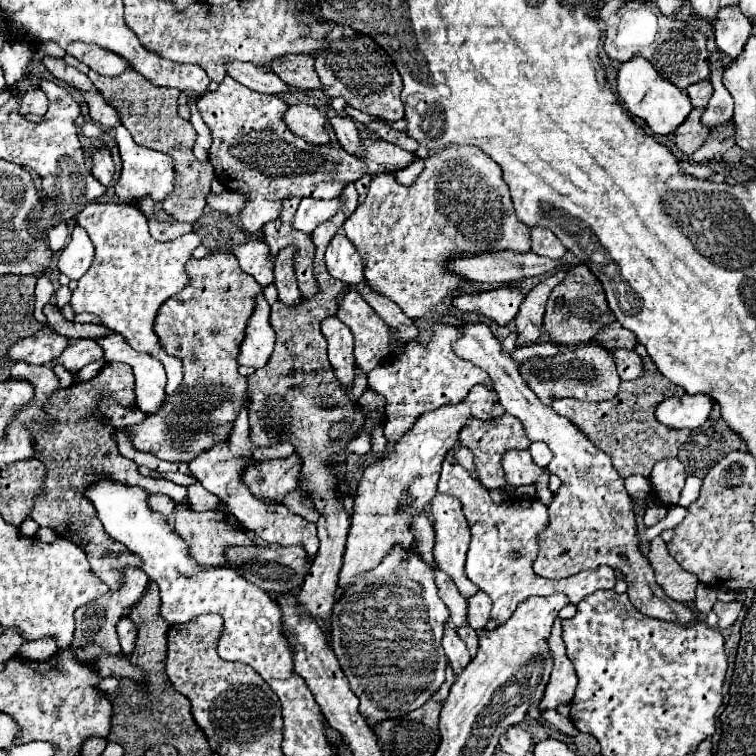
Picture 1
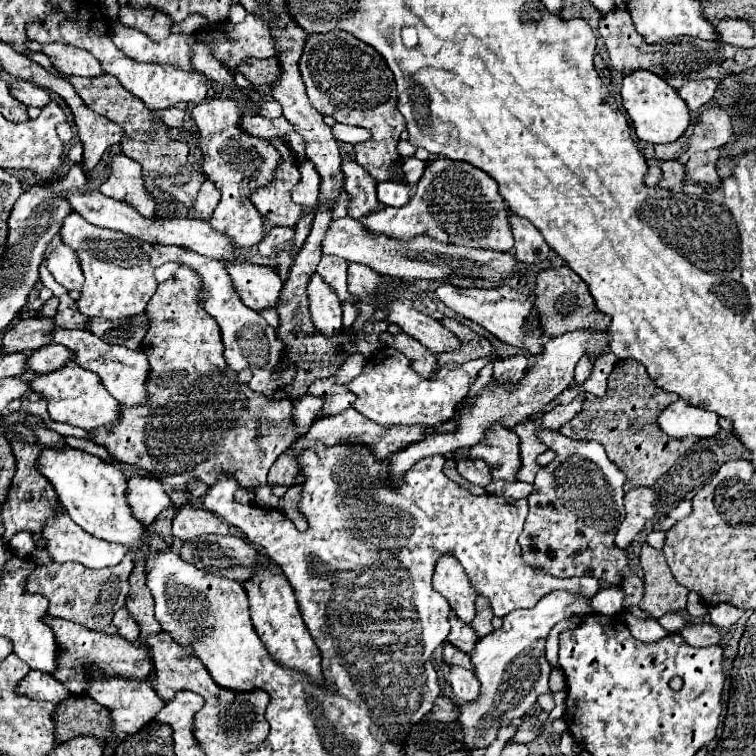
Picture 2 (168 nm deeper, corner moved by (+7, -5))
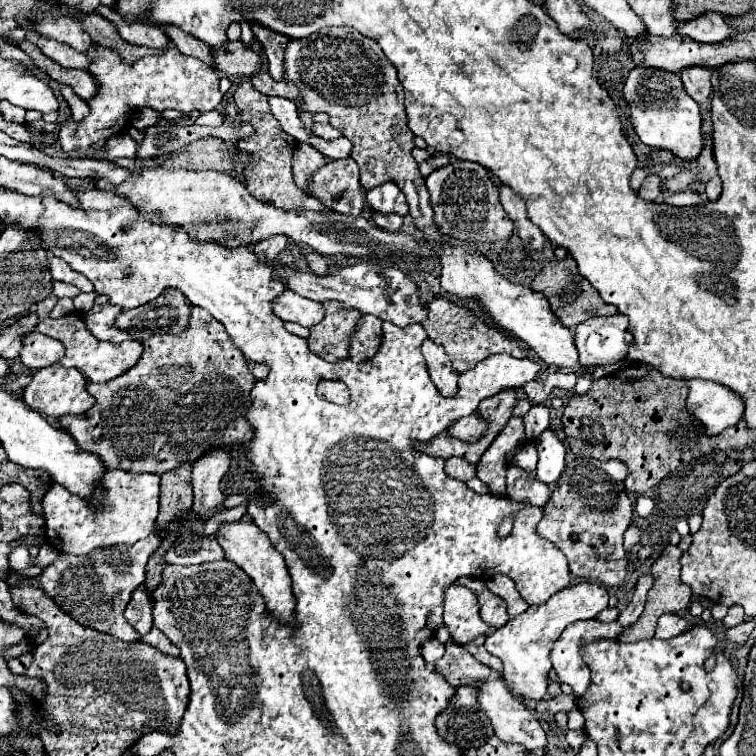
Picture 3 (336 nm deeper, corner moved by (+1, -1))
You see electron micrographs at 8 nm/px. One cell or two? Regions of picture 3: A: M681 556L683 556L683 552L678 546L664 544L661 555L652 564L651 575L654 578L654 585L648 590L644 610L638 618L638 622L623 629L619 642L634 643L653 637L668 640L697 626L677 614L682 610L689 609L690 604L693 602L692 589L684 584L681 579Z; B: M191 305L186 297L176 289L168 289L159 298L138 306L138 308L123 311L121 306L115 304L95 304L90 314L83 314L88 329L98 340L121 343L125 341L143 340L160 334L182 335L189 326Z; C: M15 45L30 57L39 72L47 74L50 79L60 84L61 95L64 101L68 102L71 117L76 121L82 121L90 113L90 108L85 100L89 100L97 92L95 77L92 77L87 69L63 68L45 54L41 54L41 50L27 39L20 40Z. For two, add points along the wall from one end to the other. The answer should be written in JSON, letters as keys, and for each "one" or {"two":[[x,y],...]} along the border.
{"A":{"two":[[676,614],[665,613],[657,621],[654,630],[655,636]]},"B":{"two":[[123,311],[115,319],[115,323],[132,339]]},"C":{"two":[[60,84],[64,83],[67,85],[84,101]]}}

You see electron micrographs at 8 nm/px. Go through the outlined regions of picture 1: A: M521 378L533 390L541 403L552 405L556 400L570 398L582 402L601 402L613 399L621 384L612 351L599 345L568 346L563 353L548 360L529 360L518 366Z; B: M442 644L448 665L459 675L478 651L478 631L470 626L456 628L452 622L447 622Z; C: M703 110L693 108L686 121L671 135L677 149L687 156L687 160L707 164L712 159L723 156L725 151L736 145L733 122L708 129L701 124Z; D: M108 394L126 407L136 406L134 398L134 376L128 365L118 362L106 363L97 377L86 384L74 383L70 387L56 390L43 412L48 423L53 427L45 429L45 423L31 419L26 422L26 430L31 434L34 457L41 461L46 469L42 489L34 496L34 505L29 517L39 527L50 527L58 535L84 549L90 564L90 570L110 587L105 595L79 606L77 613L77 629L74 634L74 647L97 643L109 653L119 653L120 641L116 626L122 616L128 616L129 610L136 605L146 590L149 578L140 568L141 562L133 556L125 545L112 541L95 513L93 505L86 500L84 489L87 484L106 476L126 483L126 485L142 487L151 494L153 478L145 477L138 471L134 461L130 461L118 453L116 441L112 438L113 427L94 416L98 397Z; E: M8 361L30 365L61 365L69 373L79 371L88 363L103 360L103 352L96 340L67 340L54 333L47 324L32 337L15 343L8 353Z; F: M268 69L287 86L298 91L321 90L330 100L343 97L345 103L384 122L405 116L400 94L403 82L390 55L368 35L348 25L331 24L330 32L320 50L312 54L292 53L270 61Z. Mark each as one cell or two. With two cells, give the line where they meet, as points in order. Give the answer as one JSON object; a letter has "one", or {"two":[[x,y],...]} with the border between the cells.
{"A":"one","B":{"two":[[456,628],[456,635],[465,645],[471,658]]},"C":{"two":[[710,130],[702,143],[687,157]]},"D":{"two":[[139,568],[134,564],[124,566],[119,574],[120,586],[117,589],[110,590]]},"E":{"two":[[69,340],[60,353],[52,360],[52,363]]},"F":{"two":[[313,53],[313,67],[322,88]]}}

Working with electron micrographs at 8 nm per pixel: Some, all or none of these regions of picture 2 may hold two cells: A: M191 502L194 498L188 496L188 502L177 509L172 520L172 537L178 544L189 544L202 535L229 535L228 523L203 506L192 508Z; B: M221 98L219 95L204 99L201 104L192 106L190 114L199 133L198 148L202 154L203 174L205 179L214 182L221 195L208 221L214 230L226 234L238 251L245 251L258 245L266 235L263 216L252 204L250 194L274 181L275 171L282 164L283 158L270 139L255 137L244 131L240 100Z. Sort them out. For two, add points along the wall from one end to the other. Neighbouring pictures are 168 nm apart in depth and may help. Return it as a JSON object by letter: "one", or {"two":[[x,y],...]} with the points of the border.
{"A":"one","B":"one"}

